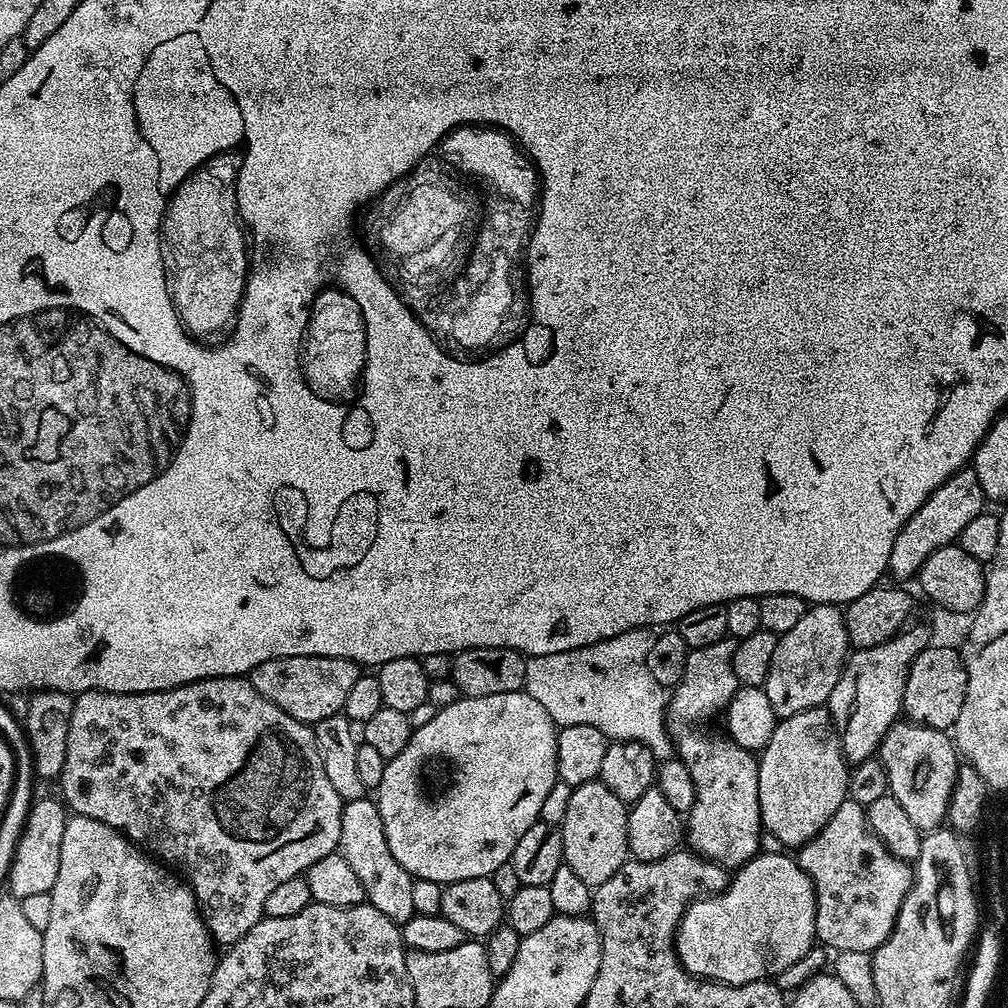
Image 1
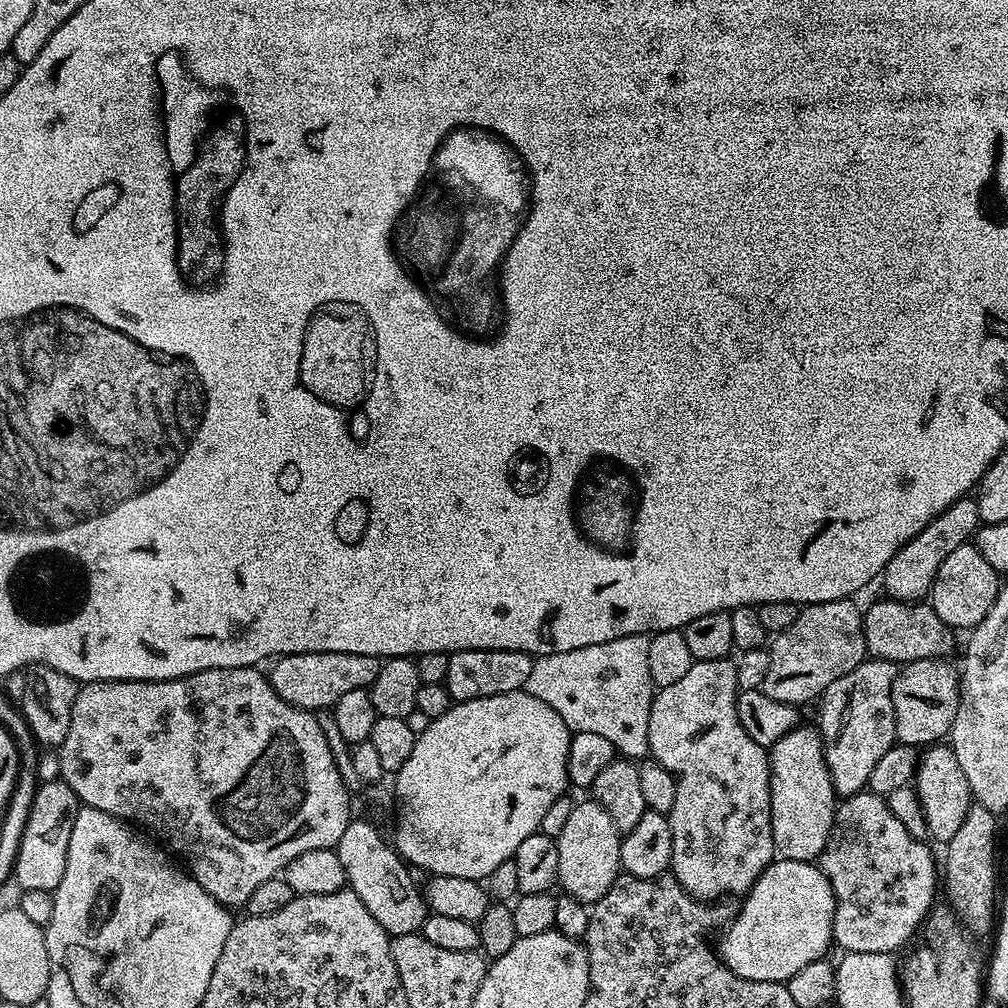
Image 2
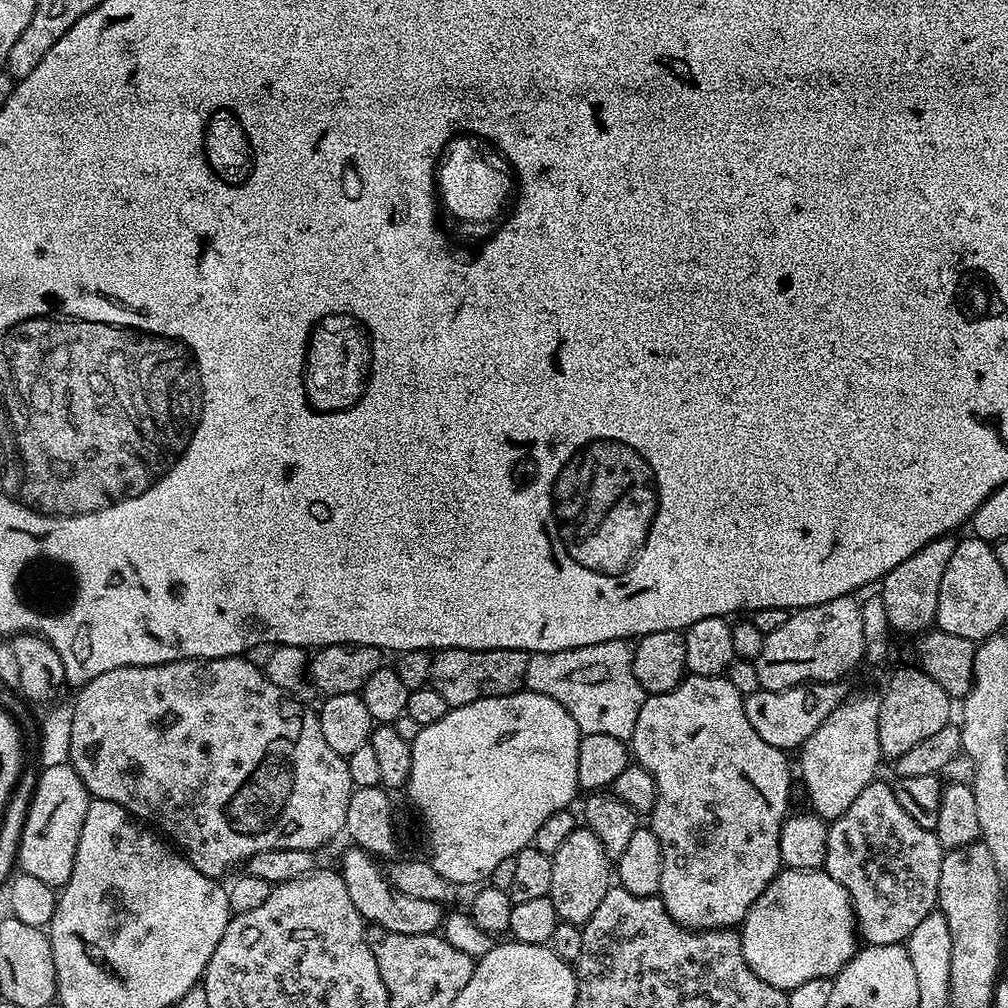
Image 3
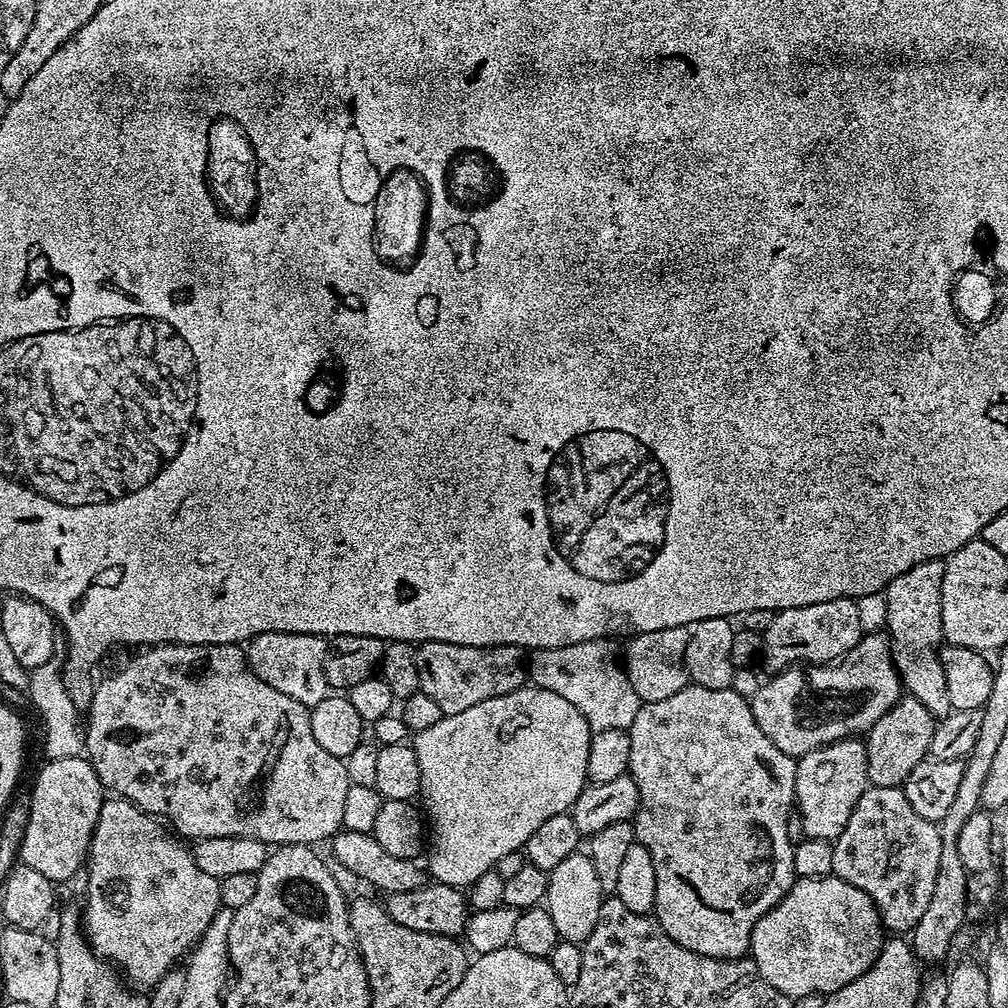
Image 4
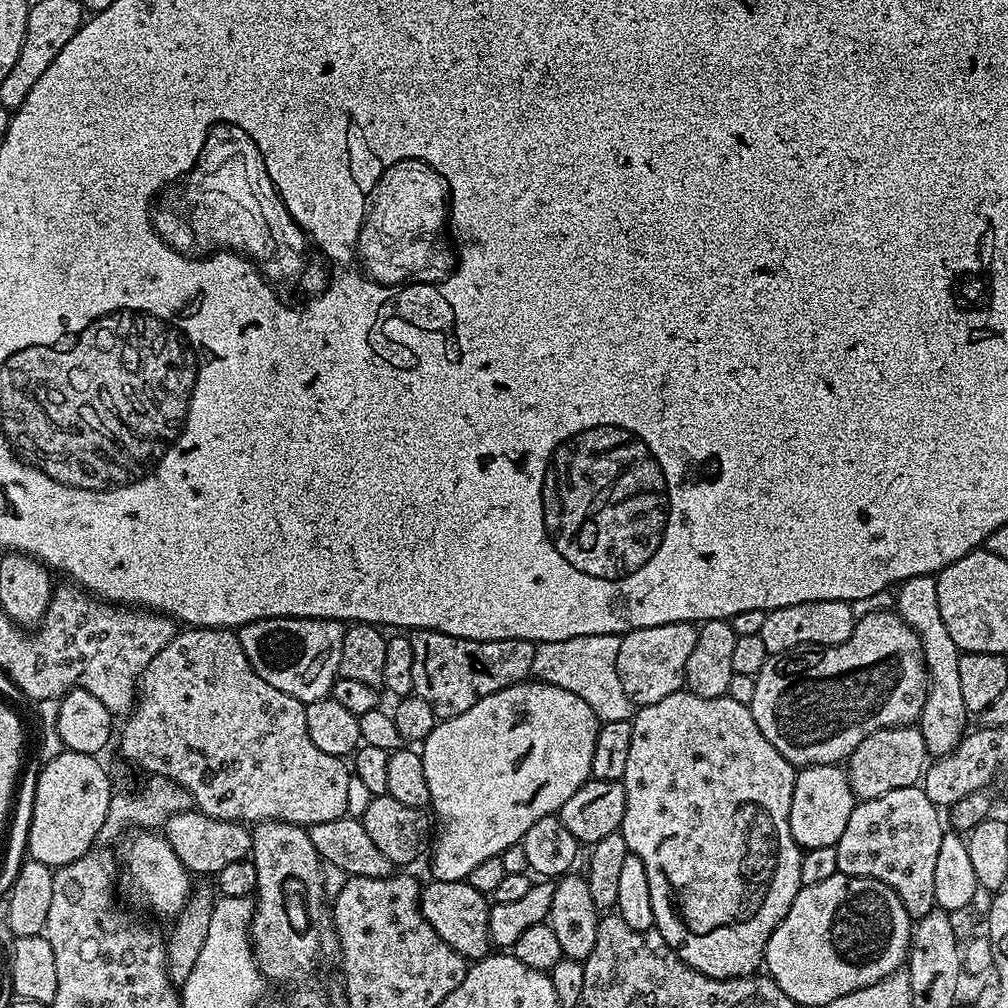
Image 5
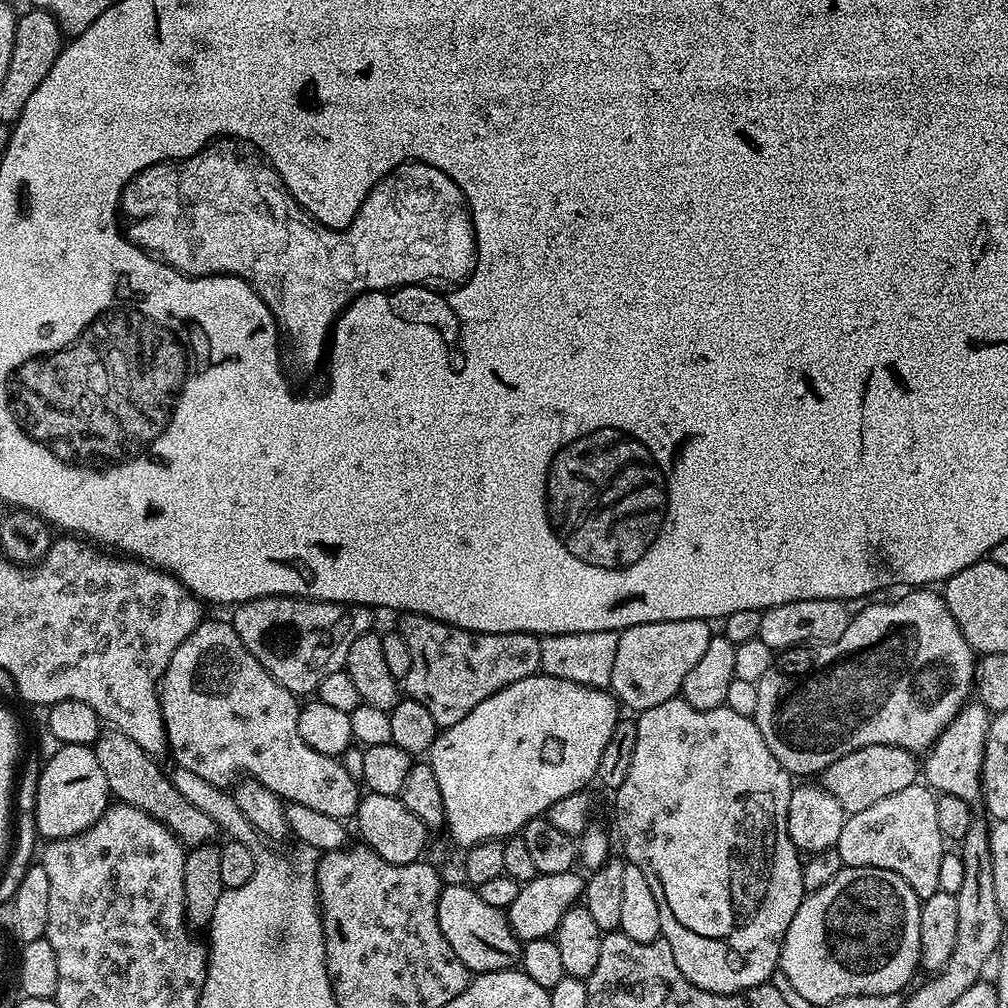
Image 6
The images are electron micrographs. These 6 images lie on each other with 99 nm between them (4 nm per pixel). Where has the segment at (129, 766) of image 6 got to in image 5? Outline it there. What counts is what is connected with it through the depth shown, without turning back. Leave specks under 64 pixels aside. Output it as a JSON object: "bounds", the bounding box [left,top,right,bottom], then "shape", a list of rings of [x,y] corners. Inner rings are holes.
{"bounds":[162,810,252,878],"shape":[[[199,810],[177,812],[163,821],[162,835],[170,842],[170,850],[178,854],[178,862],[187,868],[189,873],[200,875],[200,878],[212,878],[222,870],[222,866],[230,866],[233,862],[249,859],[252,850],[252,833],[243,823],[230,820],[215,820]]]}

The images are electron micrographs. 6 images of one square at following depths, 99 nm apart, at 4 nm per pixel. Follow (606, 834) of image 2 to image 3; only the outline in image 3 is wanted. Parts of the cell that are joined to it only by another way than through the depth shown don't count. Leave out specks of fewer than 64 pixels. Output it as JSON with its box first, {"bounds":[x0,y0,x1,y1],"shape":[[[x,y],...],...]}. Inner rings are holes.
{"bounds":[549,826,610,926],"shape":[[[578,826],[558,846],[558,850],[551,853],[554,866],[554,878],[550,881],[549,898],[554,902],[554,910],[565,924],[582,926],[598,910],[598,902],[606,898],[610,887],[610,861],[604,855],[598,838],[586,826]]]}

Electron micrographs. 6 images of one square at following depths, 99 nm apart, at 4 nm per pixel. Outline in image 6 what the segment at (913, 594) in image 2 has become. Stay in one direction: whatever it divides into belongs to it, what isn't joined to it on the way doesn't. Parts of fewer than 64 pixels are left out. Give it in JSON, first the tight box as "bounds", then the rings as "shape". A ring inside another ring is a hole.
{"bounds":[922,703,990,806],"shape":[[[965,703],[959,714],[947,724],[923,757],[922,776],[929,788],[945,796],[962,798],[969,806],[975,805],[975,800],[977,803],[981,799],[980,775],[989,719],[990,713],[983,704]]]}

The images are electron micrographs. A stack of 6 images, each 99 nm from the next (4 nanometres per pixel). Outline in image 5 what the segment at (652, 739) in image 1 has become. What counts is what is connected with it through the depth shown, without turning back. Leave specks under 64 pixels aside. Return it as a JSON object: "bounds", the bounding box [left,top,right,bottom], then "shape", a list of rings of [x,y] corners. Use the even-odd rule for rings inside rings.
{"bounds":[533,635,634,722],"shape":[[[579,635],[561,642],[536,644],[533,677],[541,683],[560,686],[577,694],[602,722],[629,720],[633,715],[634,705],[626,697],[618,678],[617,660],[620,649],[620,636],[616,635]]]}

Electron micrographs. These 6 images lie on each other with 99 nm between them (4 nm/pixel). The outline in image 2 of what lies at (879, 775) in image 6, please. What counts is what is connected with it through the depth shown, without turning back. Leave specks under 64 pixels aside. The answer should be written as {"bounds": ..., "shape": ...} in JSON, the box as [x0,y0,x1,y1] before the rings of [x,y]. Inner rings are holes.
{"bounds":[892,658,960,746],"shape":[[[922,658],[903,665],[892,683],[894,726],[901,744],[931,746],[943,741],[954,726],[960,701],[960,672],[948,658]]]}

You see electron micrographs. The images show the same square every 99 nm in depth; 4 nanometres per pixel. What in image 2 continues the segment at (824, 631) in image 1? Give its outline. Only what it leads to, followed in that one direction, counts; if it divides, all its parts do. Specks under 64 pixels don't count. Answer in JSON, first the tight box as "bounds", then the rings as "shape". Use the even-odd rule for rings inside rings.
{"bounds":[762,598,866,706],"shape":[[[849,598],[801,607],[794,626],[775,633],[771,641],[770,674],[766,674],[762,691],[772,700],[803,706],[815,696],[823,697],[830,682],[838,682],[842,674],[850,674],[854,666],[863,662],[866,658],[864,618],[861,609],[856,609],[856,602]]]}

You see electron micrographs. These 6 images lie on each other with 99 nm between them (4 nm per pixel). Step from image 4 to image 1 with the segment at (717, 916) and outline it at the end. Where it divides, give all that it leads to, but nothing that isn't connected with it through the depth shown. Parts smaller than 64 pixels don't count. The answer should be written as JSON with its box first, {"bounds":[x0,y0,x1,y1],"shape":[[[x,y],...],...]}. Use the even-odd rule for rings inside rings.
{"bounds":[666,638,762,870],"shape":[[[725,638],[714,642],[714,646],[691,649],[686,658],[686,670],[682,678],[671,689],[670,699],[666,704],[666,716],[676,724],[696,724],[703,716],[712,716],[727,706],[738,687],[734,678],[734,650],[737,641]],[[684,728],[680,733],[675,733],[674,752],[686,770],[690,770],[690,778],[694,780],[694,802],[686,814],[687,847],[705,860],[713,860],[723,868],[735,870],[762,848],[758,760],[742,746],[720,736],[699,732],[696,728]]]}

